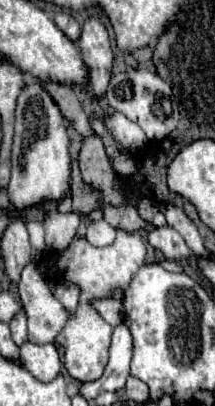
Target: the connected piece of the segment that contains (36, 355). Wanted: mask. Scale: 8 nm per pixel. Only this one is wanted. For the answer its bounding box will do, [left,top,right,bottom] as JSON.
[21,341,61,383]

